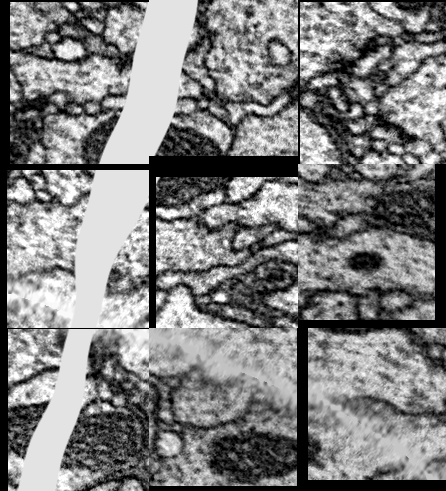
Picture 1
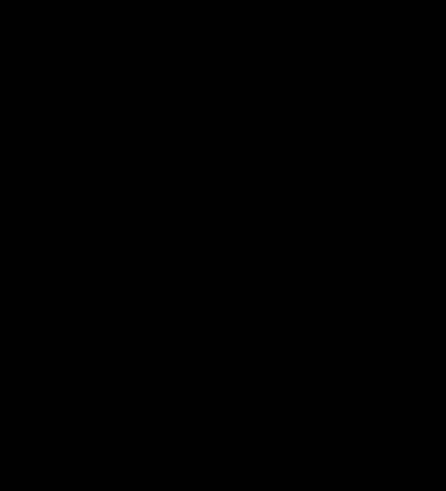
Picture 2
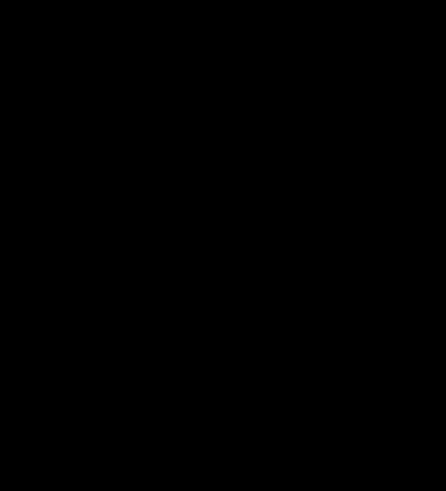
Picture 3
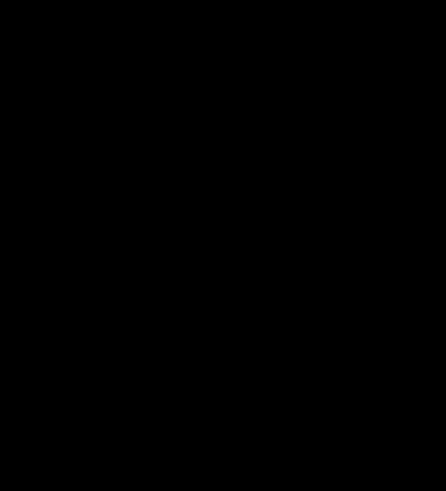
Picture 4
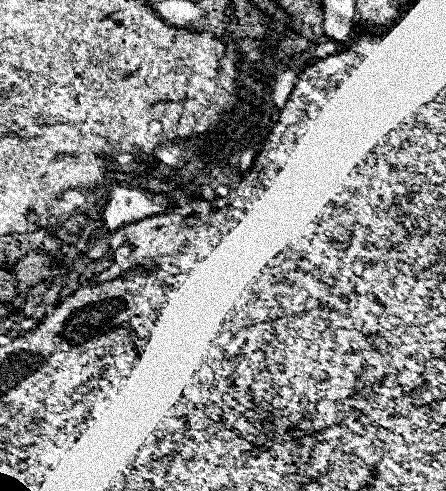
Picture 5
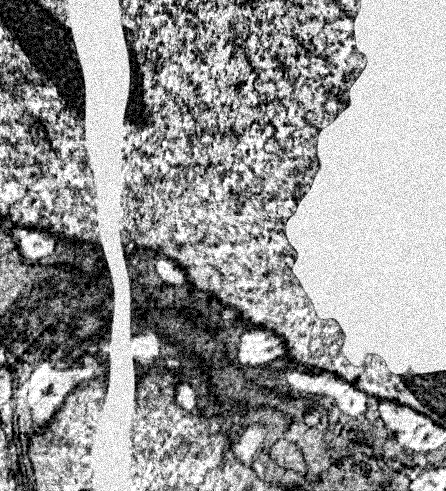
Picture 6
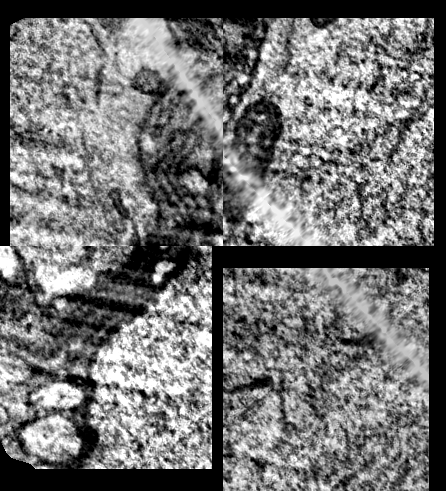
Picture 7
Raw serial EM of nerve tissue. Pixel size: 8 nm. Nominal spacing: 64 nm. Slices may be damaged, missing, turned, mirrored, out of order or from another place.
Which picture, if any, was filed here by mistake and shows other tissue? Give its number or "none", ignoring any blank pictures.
1

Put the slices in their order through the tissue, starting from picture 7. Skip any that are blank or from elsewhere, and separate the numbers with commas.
7, 5, 6

